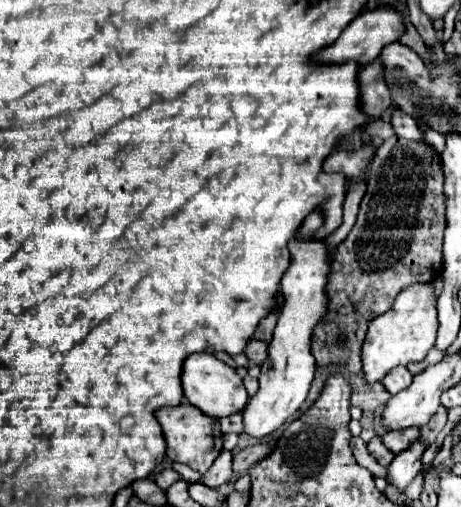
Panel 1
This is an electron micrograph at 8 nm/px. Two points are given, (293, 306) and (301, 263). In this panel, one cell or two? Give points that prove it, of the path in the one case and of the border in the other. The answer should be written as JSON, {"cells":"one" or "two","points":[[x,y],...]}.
{"cells":"one","points":[[303,299]]}

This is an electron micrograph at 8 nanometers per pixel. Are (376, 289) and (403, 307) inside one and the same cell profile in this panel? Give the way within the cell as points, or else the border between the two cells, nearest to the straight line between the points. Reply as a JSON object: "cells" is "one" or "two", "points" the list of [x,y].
{"cells":"two","points":[[362,373],[361,350],[369,327],[368,321],[389,311],[401,290],[416,283],[433,282]]}

